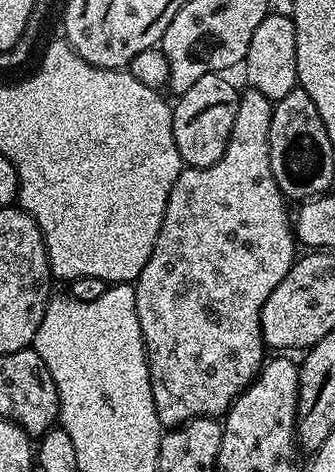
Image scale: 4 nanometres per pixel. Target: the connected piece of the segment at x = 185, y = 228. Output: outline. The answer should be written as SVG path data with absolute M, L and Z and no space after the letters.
M251 89L245 90L241 94L234 129L230 133L230 141L226 145L222 157L209 167L185 166L184 170L180 172L178 181L174 181L174 189L170 189L170 201L166 201L162 229L158 233L154 249L134 284L138 325L142 327L142 341L148 354L148 376L152 382L154 405L161 424L168 429L186 422L187 419L196 419L200 415L223 416L239 395L256 380L257 373L266 362L266 348L264 339L260 335L262 305L266 305L266 297L270 297L270 293L274 293L274 289L278 289L282 277L286 277L286 273L290 273L292 264L298 258L298 250L296 251L298 240L294 230L294 219L290 214L290 207L288 211L287 205L289 206L289 204L286 202L286 197L278 189L270 169L268 138L270 137L270 117L273 106L273 100L262 97L262 93Z

